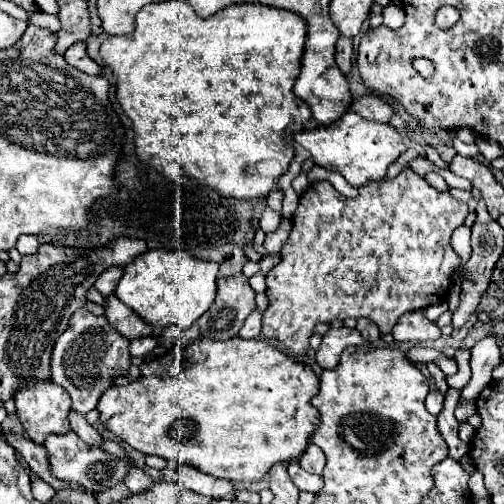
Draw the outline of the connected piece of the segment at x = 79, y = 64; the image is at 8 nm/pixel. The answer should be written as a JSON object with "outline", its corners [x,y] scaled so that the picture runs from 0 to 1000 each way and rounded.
{"outline":[[[151,83],[147,91],[139,91],[127,107],[131,123],[139,123],[147,135],[171,143],[171,147],[187,147],[198,151],[202,147],[202,131],[190,127],[175,107],[171,107],[171,87],[167,83]]]}

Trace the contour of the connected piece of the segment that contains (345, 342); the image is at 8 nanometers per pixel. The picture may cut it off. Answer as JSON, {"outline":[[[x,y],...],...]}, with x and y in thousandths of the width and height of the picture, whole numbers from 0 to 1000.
{"outline":[[[655,651],[639,675],[635,694],[627,698],[627,718],[639,730],[663,730],[675,718],[675,702],[687,687],[718,687],[718,683],[730,683],[730,675],[722,675],[706,651],[671,651],[671,655]]]}

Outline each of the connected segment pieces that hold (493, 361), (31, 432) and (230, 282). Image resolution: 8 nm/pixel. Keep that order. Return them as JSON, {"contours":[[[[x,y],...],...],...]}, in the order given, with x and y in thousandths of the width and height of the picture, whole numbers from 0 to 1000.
{"contours":[[[[956,671],[940,690],[937,690],[937,750],[929,758],[929,766],[917,770],[917,786],[913,798],[929,798],[929,794],[944,794],[952,774],[960,774],[964,762],[972,762],[976,750],[976,734],[988,730],[996,722],[996,702],[988,683],[976,671]]],[[[79,758],[75,766],[56,766],[52,774],[36,774],[36,782],[28,786],[28,798],[32,798],[32,813],[44,837],[44,849],[52,853],[52,861],[60,865],[67,881],[83,885],[99,861],[139,857],[135,817],[143,810],[143,794],[139,794],[139,782],[131,782],[131,774],[123,774],[115,762]]],[[[484,544],[437,552],[429,599],[393,635],[397,659],[405,671],[456,675],[472,667],[488,627],[504,611],[504,575]]]]}

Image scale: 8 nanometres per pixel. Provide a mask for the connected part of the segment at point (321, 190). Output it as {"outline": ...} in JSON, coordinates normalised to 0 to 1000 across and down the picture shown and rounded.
{"outline":[[[810,333],[782,357],[730,361],[714,369],[710,381],[714,385],[694,397],[647,357],[615,365],[579,433],[583,452],[556,500],[560,520],[528,544],[532,611],[520,635],[520,663],[560,679],[560,687],[587,706],[611,698],[615,667],[631,639],[659,643],[663,635],[730,631],[750,643],[754,663],[774,663],[798,623],[873,603],[889,591],[893,544],[913,524],[893,468],[921,444],[929,405],[869,381]]]}

